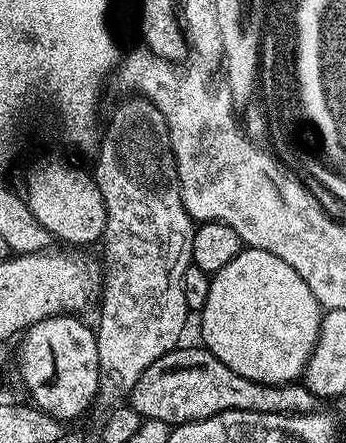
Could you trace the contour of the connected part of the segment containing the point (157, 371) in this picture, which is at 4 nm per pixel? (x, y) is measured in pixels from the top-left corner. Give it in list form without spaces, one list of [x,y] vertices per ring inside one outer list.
[[[180,346],[172,352],[167,352],[141,378],[137,378],[137,384],[133,386],[129,397],[130,407],[137,409],[144,420],[156,420],[165,422],[168,426],[188,424],[194,420],[204,420],[213,414],[221,414],[225,410],[253,410],[261,414],[293,414],[294,412],[313,412],[317,408],[317,398],[301,382],[294,384],[262,384],[253,382],[249,378],[241,378],[237,370],[229,370],[221,358],[217,358],[206,347],[186,348]]]

